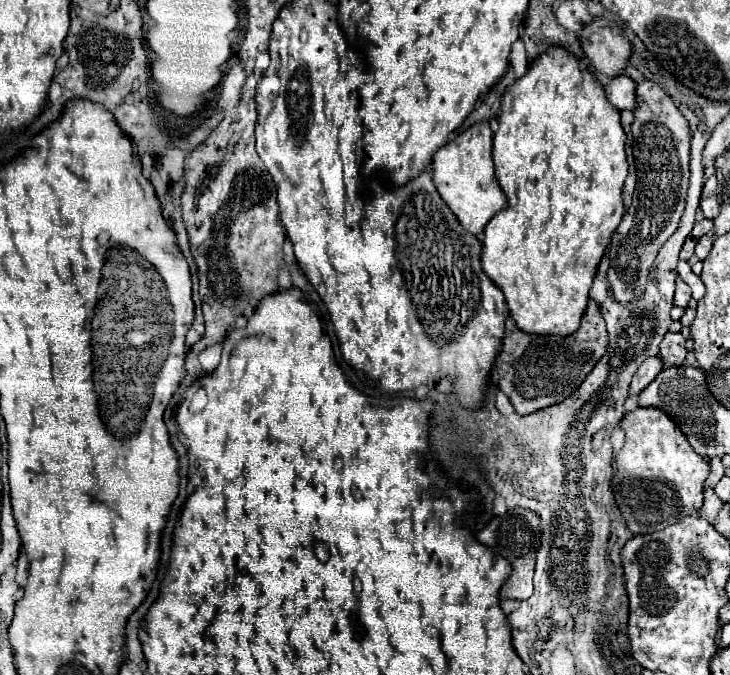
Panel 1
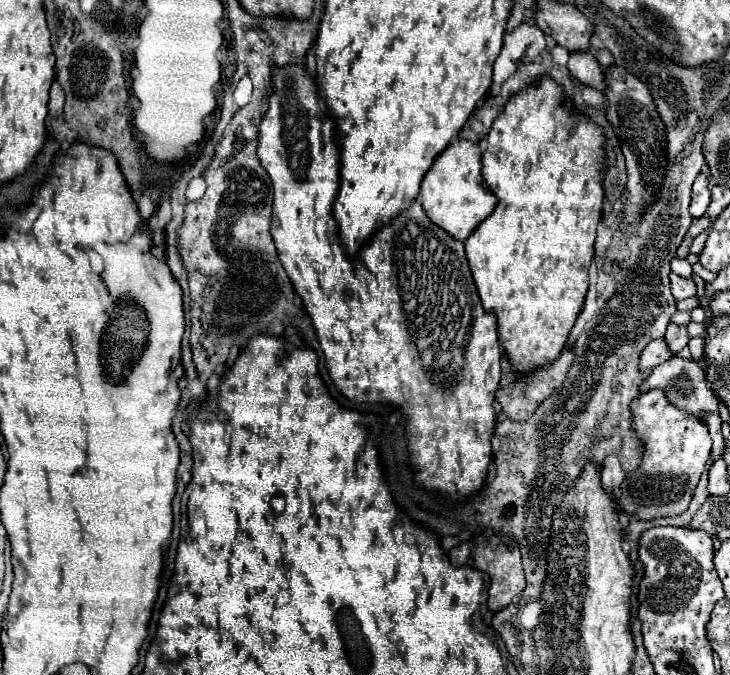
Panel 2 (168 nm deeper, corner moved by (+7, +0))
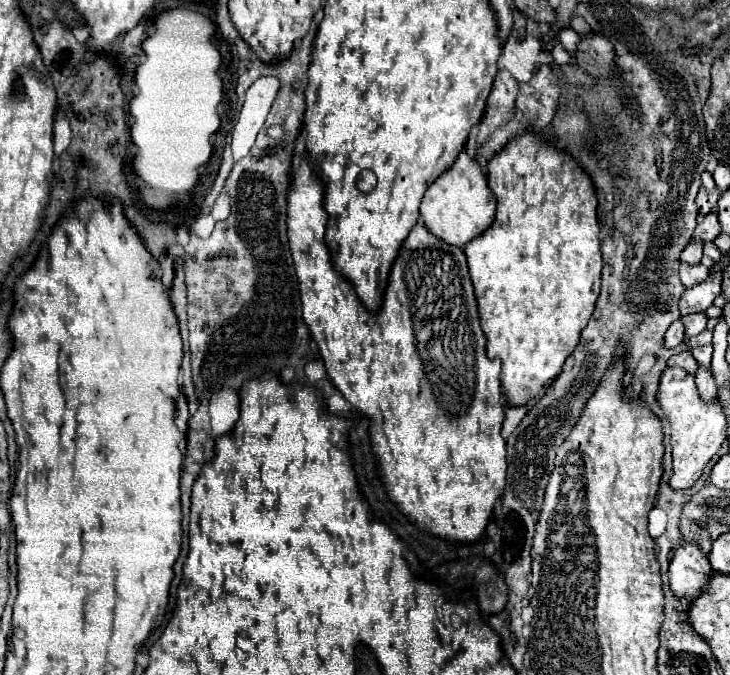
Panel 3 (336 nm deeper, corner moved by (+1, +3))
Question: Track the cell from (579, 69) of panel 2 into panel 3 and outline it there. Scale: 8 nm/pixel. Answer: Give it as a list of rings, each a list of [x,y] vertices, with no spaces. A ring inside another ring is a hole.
[[[565,27],[565,29],[561,29],[561,31],[557,31],[557,39],[563,43],[563,47],[569,51],[569,53],[573,53],[573,49],[575,49],[575,45],[577,45],[577,33],[571,29],[571,27]]]

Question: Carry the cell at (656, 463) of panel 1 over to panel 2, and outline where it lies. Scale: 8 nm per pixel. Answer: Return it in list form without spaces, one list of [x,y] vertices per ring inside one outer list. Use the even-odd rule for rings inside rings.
[[[649,390],[629,406],[631,430],[643,442],[639,468],[629,474],[617,490],[621,510],[637,520],[655,520],[663,516],[681,516],[693,498],[699,478],[711,454],[711,436],[705,422],[681,414],[661,390]]]

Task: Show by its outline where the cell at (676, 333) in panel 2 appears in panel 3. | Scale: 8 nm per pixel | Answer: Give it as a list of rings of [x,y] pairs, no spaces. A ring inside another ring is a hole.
[[[693,313],[693,315],[687,315],[687,317],[681,317],[681,321],[685,321],[685,327],[687,327],[687,337],[693,337],[693,335],[699,335],[705,327],[707,327],[707,313]]]

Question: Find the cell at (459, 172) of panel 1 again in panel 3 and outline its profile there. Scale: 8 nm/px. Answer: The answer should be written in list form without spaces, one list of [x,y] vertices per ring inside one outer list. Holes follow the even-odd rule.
[[[461,151],[457,161],[433,185],[429,185],[419,211],[429,233],[449,245],[465,247],[473,237],[479,237],[491,227],[495,217],[495,197],[487,187],[487,177],[479,163]]]

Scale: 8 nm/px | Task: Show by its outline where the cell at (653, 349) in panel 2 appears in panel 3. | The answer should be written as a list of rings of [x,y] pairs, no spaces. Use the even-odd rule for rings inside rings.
[[[675,321],[669,329],[667,329],[667,335],[665,335],[665,347],[677,347],[681,345],[685,339],[685,325],[683,321]]]

